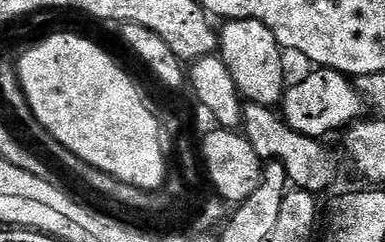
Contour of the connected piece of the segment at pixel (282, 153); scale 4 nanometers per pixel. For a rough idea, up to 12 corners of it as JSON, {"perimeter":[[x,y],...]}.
{"perimeter":[[246,103],[244,138],[283,166],[294,189],[336,182],[328,143],[297,133],[273,108]]}

